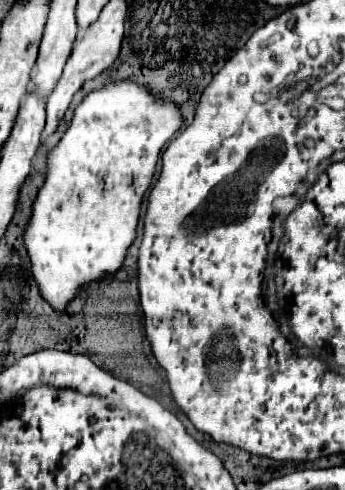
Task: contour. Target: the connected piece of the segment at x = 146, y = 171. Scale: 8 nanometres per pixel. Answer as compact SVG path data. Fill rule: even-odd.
M129 79L105 83L101 89L85 95L75 107L65 135L47 153L47 173L33 201L31 219L23 233L23 245L31 261L31 275L43 299L57 313L65 313L67 305L91 283L113 279L121 271L127 249L135 241L141 201L151 187L161 147L181 127L183 115L175 103L155 99L145 85Z

